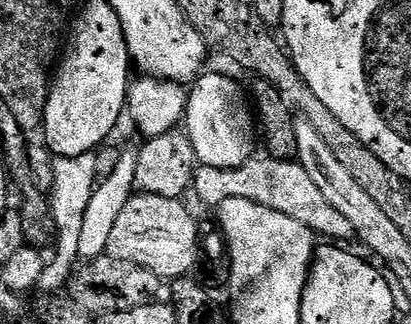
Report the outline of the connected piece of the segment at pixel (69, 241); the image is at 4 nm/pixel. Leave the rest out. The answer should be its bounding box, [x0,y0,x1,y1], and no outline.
[37,152,97,293]

